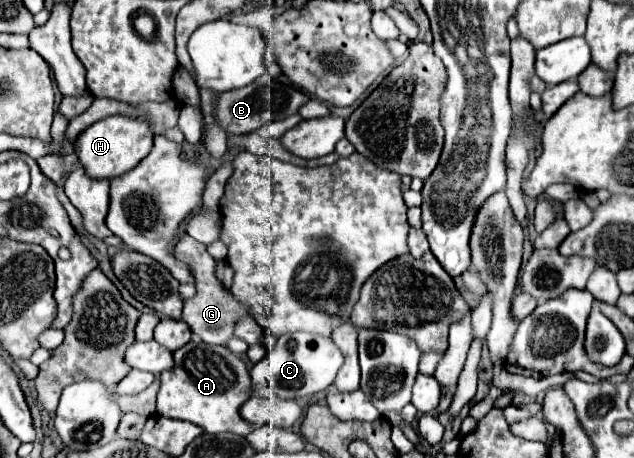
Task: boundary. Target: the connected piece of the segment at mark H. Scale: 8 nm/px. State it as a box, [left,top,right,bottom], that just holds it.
[77,116,153,178]

